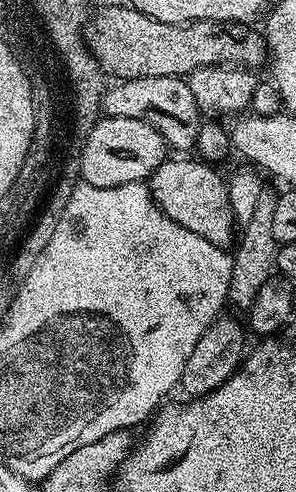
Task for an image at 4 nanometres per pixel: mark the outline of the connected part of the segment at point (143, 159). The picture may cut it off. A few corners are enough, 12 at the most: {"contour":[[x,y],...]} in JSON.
{"contour":[[109,115],[81,153],[98,187],[150,180],[168,158],[145,121]]}

